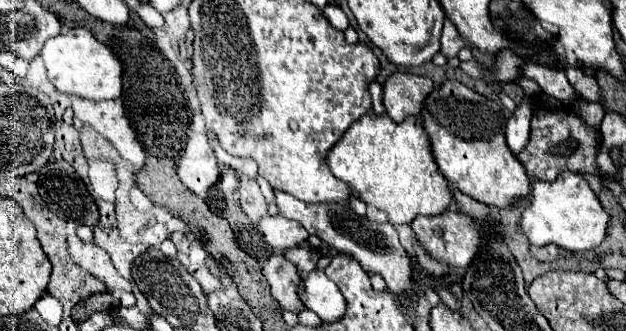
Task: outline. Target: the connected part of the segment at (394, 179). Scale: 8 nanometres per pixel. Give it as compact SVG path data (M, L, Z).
M386 113L362 115L328 151L328 167L360 201L384 211L392 225L410 223L418 215L438 215L452 203L448 181L440 175L428 151L420 117L394 123Z

